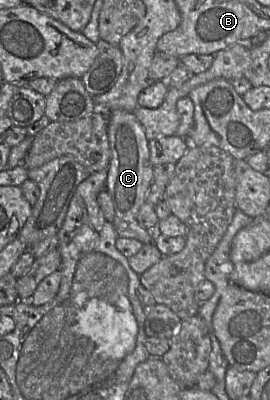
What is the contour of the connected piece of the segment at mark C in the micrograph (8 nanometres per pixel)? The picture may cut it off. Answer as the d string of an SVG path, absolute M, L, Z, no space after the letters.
M117 109L108 114L107 128L111 159L108 166L106 190L115 208L113 226L118 237L137 239L143 244L152 243L154 242L153 232L143 228L137 219L141 206L147 202L155 167L150 161L149 140L144 127L133 112Z

